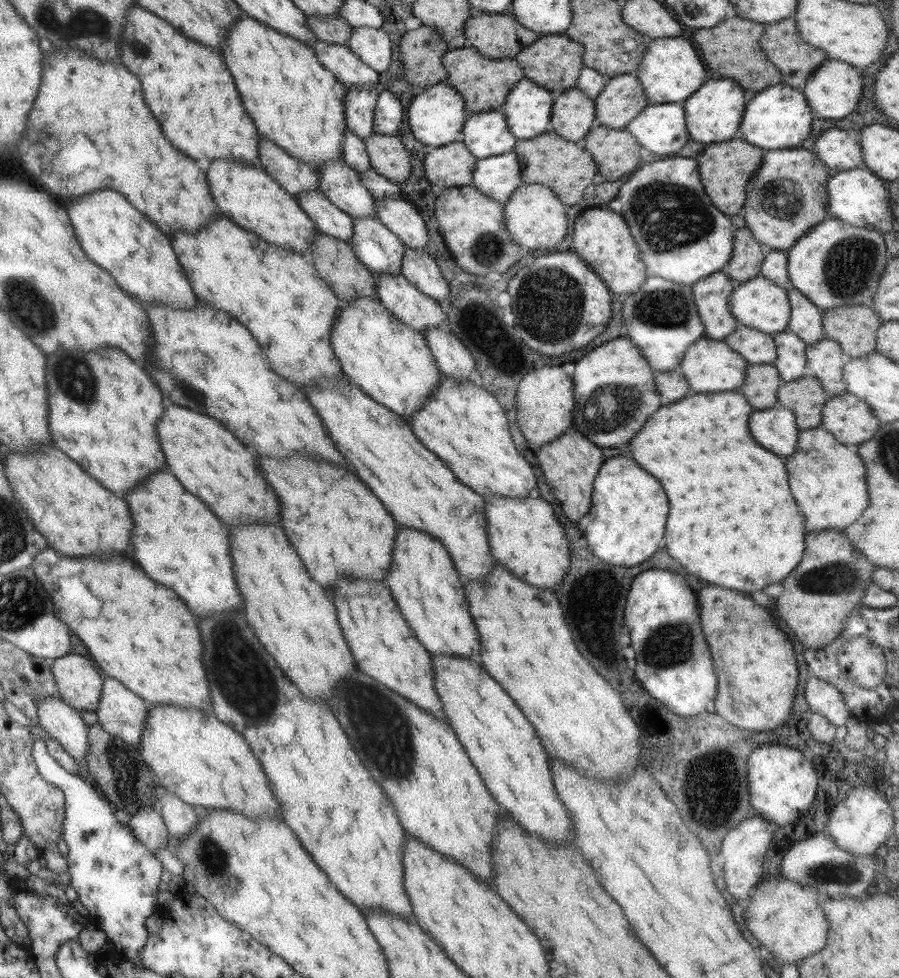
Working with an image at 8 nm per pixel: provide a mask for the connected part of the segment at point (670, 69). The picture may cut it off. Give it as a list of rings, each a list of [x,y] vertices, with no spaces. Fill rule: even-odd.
[[[658,38],[647,40],[637,70],[633,73],[643,87],[649,104],[674,103],[689,98],[709,76],[706,66],[699,60],[695,48],[683,38]]]

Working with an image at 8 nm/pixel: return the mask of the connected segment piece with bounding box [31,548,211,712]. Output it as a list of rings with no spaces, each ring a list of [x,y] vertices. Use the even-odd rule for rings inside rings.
[[[43,550],[35,555],[31,569],[39,584],[49,594],[55,616],[63,620],[73,634],[85,644],[91,660],[109,678],[120,682],[135,696],[147,702],[148,707],[170,705],[189,710],[211,710],[209,685],[201,664],[201,640],[195,618],[183,606],[179,598],[165,586],[151,582],[131,560],[123,556],[97,558],[65,558],[55,550]]]

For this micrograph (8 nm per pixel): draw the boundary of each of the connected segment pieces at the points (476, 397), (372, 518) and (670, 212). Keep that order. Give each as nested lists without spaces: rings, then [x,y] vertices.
[[[439,374],[433,394],[425,398],[421,410],[411,412],[411,430],[427,450],[447,464],[461,484],[479,496],[527,498],[536,494],[535,474],[513,446],[506,413],[481,386]]]
[[[295,456],[287,460],[259,458],[259,470],[269,486],[279,496],[281,504],[281,528],[285,530],[287,540],[295,548],[311,580],[315,580],[325,592],[337,584],[335,578],[359,578],[359,580],[385,580],[391,564],[391,550],[395,538],[395,522],[385,512],[381,502],[347,470],[321,464],[307,456]]]
[[[695,156],[669,158],[659,162],[645,163],[627,177],[617,190],[623,217],[633,241],[637,245],[647,275],[658,276],[680,285],[692,285],[715,272],[729,261],[732,248],[733,228],[729,217],[719,212],[701,188]]]

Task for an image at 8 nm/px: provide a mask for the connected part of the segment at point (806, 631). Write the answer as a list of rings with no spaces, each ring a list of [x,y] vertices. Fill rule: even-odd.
[[[842,530],[809,532],[805,536],[803,560],[781,582],[783,592],[777,598],[777,612],[805,648],[821,650],[839,634],[849,612],[860,604],[870,576],[871,562],[857,552]]]

